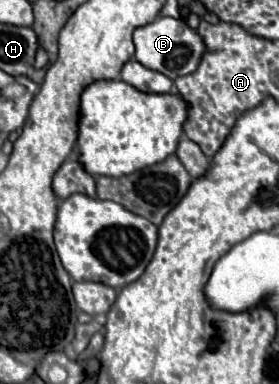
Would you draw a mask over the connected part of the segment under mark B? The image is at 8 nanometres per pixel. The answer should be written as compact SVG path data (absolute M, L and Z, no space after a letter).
M159 16L151 24L137 28L133 34L133 42L135 42L135 60L147 66L149 70L167 74L167 78L171 80L195 72L195 66L199 64L199 54L203 54L203 42L199 42L199 34L195 34L195 30L191 30L183 20L175 18Z

